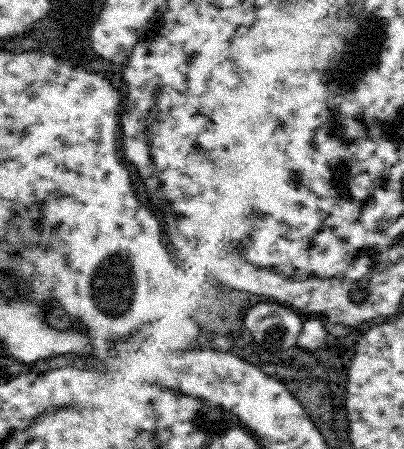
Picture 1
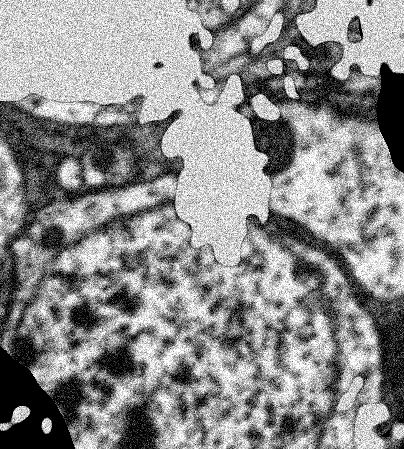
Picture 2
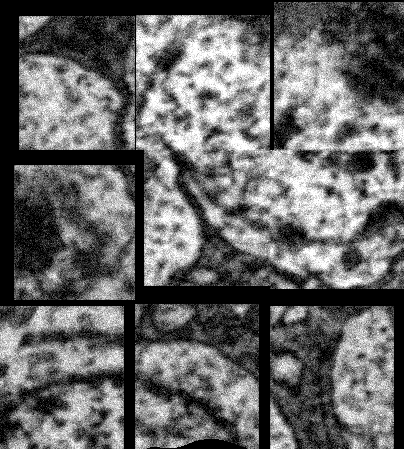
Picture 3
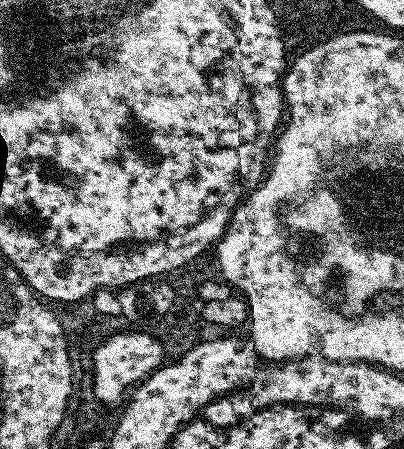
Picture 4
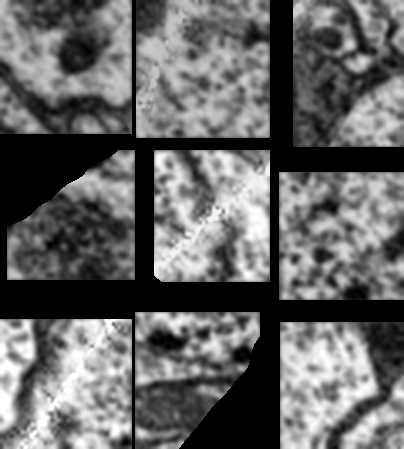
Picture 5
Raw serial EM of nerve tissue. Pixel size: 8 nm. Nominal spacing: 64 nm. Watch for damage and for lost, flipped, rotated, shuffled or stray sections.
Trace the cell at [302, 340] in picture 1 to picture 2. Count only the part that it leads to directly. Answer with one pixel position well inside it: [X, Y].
[67, 173]

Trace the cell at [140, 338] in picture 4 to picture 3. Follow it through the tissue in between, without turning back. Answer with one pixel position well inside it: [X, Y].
[283, 369]

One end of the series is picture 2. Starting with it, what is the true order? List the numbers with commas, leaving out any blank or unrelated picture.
2, 1, 5, 3, 4

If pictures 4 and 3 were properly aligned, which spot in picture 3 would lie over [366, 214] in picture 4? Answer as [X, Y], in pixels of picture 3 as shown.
[38, 230]

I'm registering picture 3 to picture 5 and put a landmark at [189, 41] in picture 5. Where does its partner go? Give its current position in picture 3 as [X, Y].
[173, 71]

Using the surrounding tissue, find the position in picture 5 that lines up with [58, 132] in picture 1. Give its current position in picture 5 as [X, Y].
[300, 380]

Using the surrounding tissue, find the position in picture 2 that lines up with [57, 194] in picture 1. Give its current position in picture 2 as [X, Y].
[362, 183]

